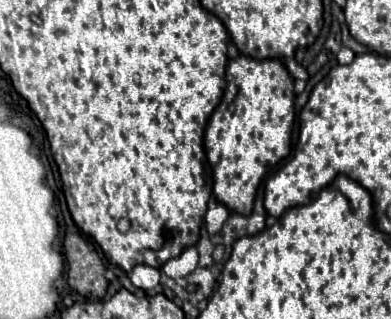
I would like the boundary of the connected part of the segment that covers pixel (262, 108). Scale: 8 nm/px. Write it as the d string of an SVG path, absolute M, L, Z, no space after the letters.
M240 56L228 62L226 92L204 132L206 160L212 166L214 196L230 212L250 216L256 190L270 168L290 152L294 124L294 80L280 60L250 60Z

